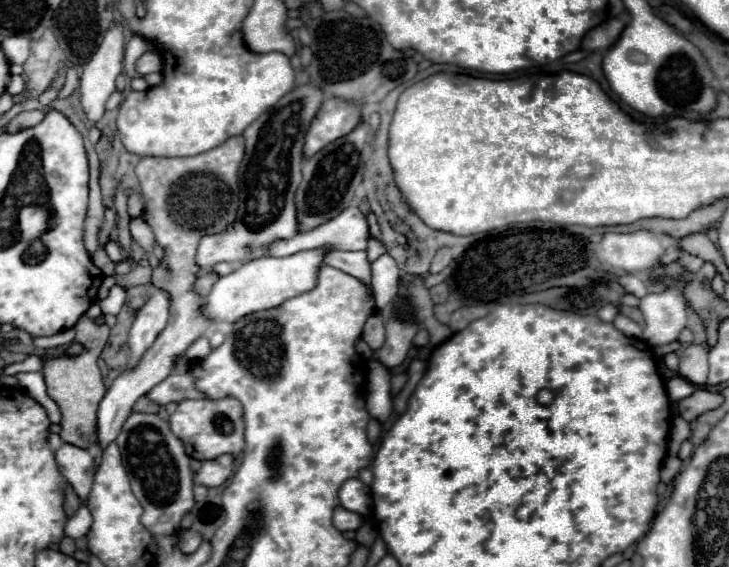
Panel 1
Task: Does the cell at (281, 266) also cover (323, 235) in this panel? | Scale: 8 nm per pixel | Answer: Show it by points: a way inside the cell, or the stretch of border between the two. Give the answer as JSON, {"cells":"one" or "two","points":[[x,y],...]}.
{"cells":"two","points":[[270,256],[286,257],[294,255],[295,253],[300,253],[303,251],[318,248],[330,248],[330,250]]}

